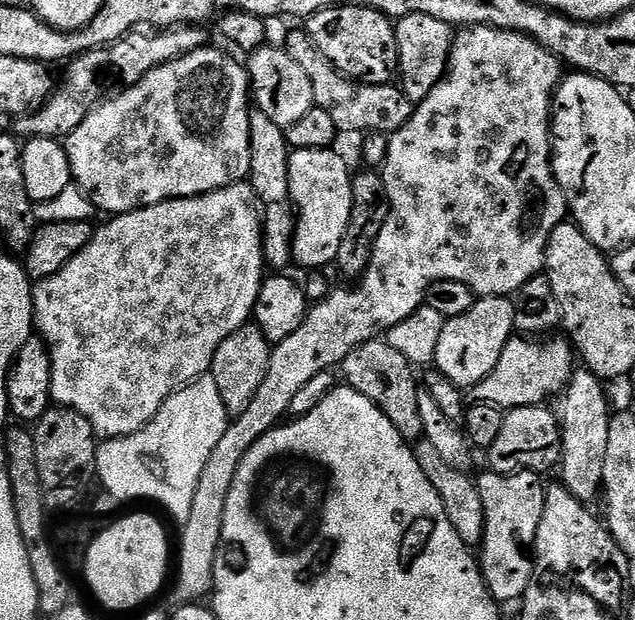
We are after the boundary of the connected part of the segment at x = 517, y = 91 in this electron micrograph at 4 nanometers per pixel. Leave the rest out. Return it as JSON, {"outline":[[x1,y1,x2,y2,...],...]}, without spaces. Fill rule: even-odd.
{"outline":[[478,24,475,26,468,26,463,29,464,32,455,37,452,41,452,53,450,54,450,58,448,59,448,73,444,75,444,79,440,81,440,84,434,88,432,93,429,94,425,100,419,101,415,105,414,111,412,113,412,117,410,118,410,122,406,122,406,126,402,126,396,132,391,133,389,139,389,148,388,148,388,157,383,162,382,165,382,175,384,177,384,181,386,182,386,194,388,195,388,220,382,226,382,230,376,236,376,242,372,250,372,260,368,263,368,268,364,271,364,275,362,279,359,281,360,289,356,288,336,288,333,287,327,298,324,300,315,301,309,307,308,313,306,314,306,318,302,322,302,326,298,326,298,330,294,330,294,334,290,334,290,338,286,338,285,340,279,341,273,347,272,350,272,357,270,358,270,370,266,374,266,378,262,382,262,386,258,386,258,394,254,394,254,402,250,402,250,407,247,408,246,414,242,414,241,416,235,417,229,423,227,430,222,434,222,438,218,438,218,446,214,446,214,451,210,453,210,458,206,462,206,470,202,470,202,478,198,478,198,486,194,490,194,502,190,506,190,514,188,515,187,520,183,521,182,527,184,528,180,532,180,561,175,561,174,564,174,580,176,576,176,596,177,601,180,604,190,604,193,602,200,602,205,599,212,591,212,571,214,570,214,562,216,561,216,552,220,549,220,535,222,534,222,514,226,514,226,500,230,498,230,488,234,483,234,476,238,474,238,468,242,466,242,458,246,458,246,450,250,450,250,446,254,446,254,442,258,442,258,438,262,438,262,434,266,434,270,429,277,427,288,416,288,407,290,406,290,402,294,398,294,394,298,394,298,390,302,390,302,386,306,386,306,382,310,382,310,378,314,378,314,374,318,374,319,372,327,372,329,370,335,369,336,367,343,365,344,359,346,358,346,354,350,354,350,350,354,350,358,346,362,346,367,340,374,340,377,339,381,334,387,334,392,327,398,326,400,322,404,319,410,318,412,314,419,310,419,308,423,307,426,304,428,299,428,289,432,287,433,284,436,283,438,280,453,280,454,282,462,282,465,284,467,288,472,289,473,292,476,293,477,297,483,298,485,296,506,296,511,297,513,294,519,293,520,287,526,282,530,282,530,278,534,278,535,276,541,275,545,271,544,266,544,255,546,254,546,250,548,249,548,243,550,242,550,238,554,234,554,230,559,226,559,224,565,223,566,217,569,215,570,209,568,207,568,200,564,197,564,191,560,189,558,186,558,182,556,181,556,175,554,174,554,170,552,169,552,140,550,139,550,121,552,119,552,101,556,94,556,89,560,87,560,81,562,79,562,71,560,72,560,68,562,69,562,61,559,57,555,56,553,52,544,48,537,42,534,38,530,38,524,32,511,32,510,30,502,30,501,28,491,28,490,26,486,26,485,24]]}

